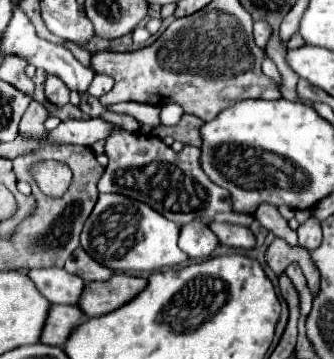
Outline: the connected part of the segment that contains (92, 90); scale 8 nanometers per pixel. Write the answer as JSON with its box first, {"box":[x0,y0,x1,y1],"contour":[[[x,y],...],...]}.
{"box":[89,75,113,97],"contour":[[[95,75],[95,79],[89,85],[89,95],[101,97],[107,91],[111,91],[111,87],[113,87],[113,79],[109,75]]]}

